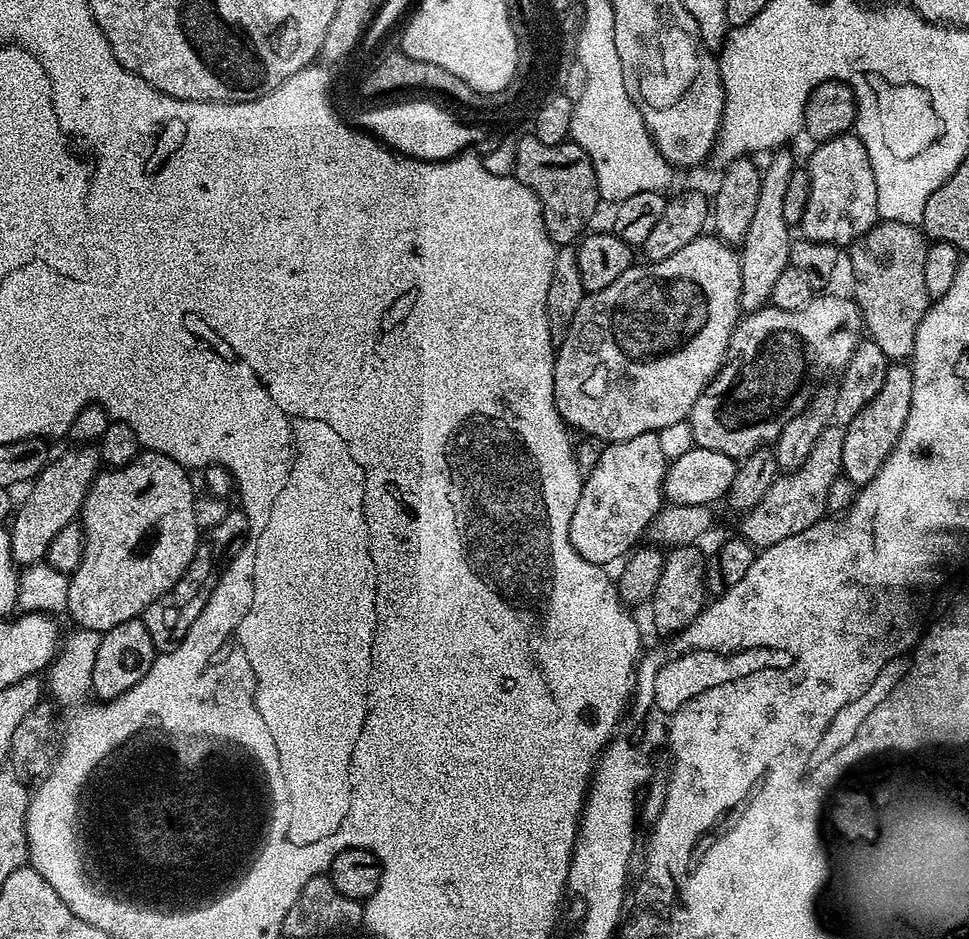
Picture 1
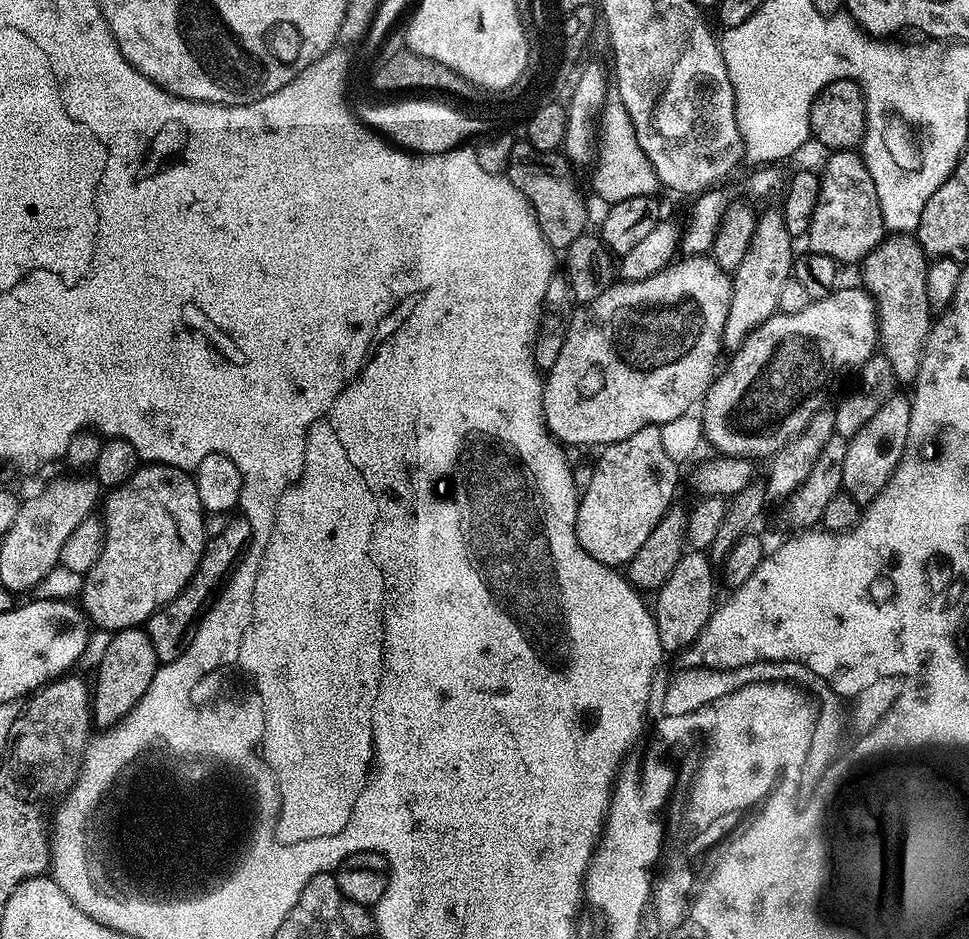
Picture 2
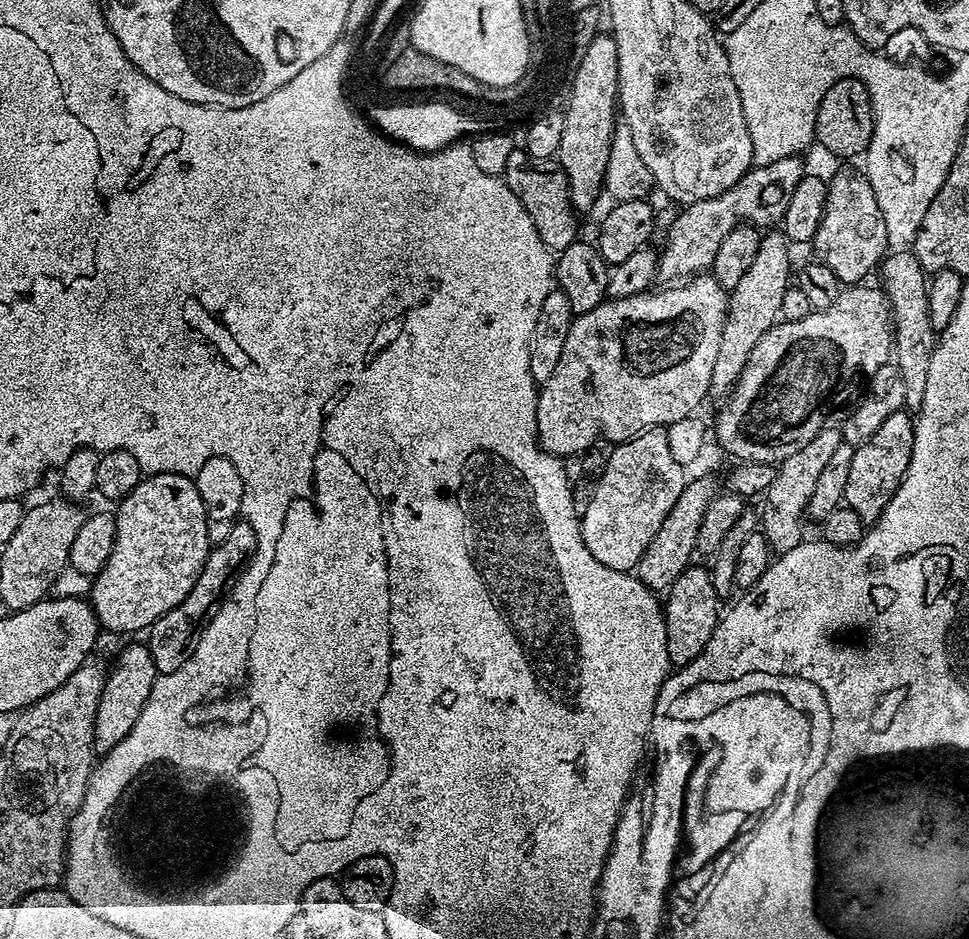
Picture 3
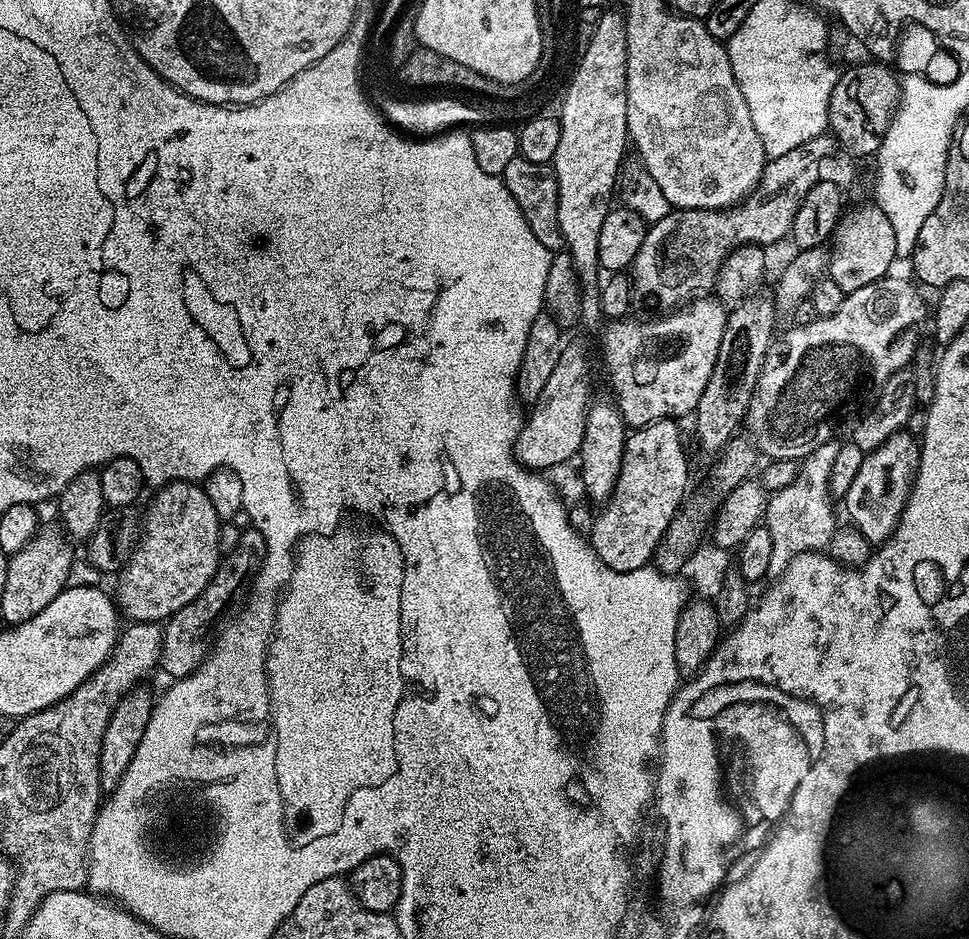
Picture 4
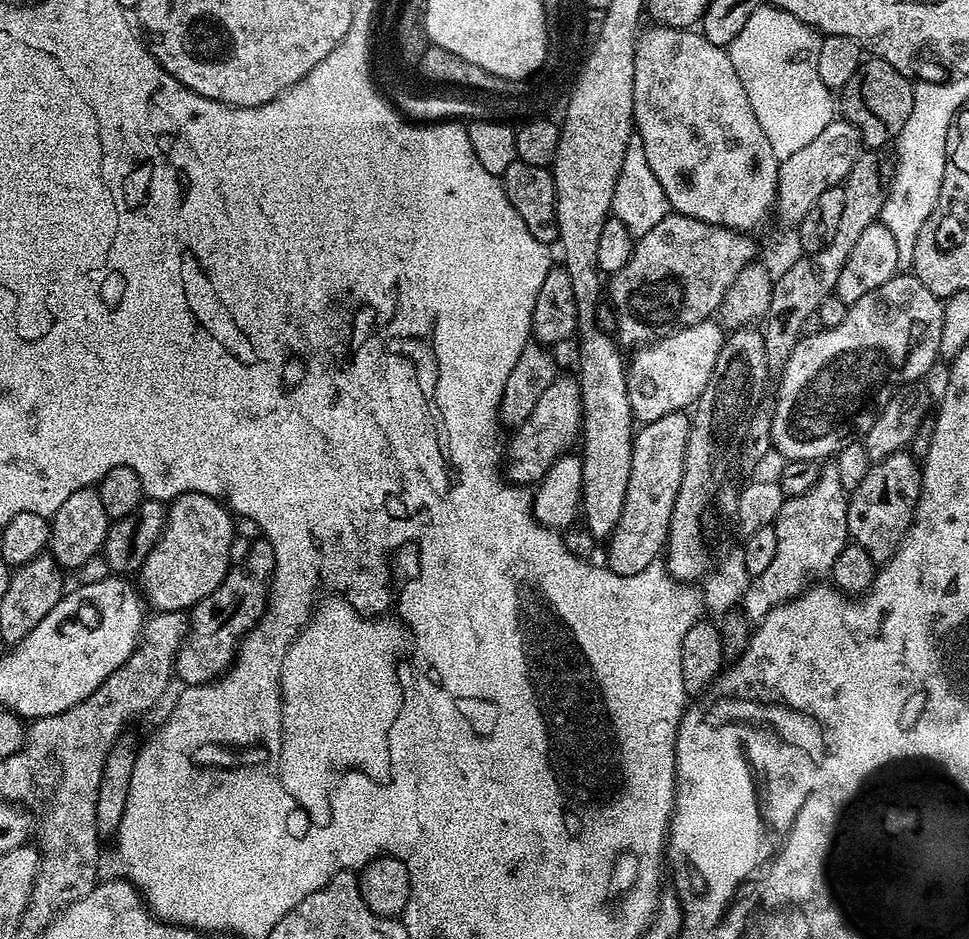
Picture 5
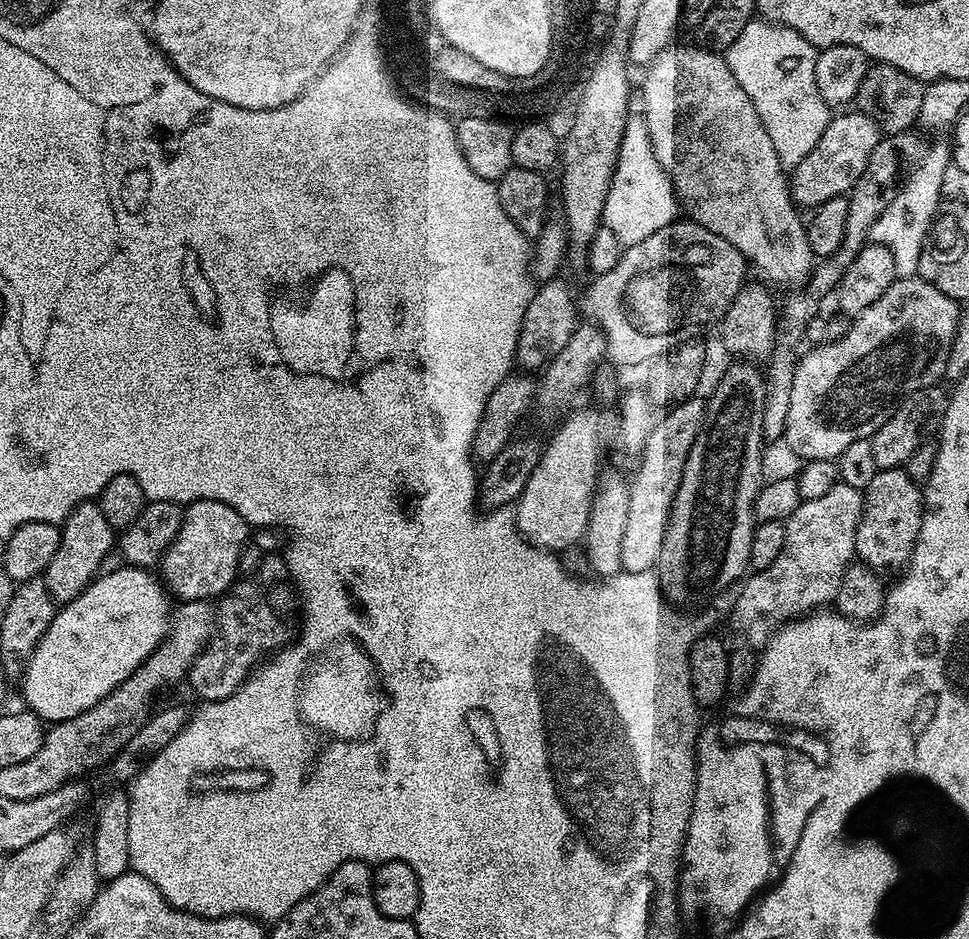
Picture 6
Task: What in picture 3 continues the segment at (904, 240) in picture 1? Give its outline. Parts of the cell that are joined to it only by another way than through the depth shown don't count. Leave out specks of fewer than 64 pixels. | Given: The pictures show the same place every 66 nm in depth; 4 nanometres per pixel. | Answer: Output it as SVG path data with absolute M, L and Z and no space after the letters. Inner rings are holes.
M912 250L889 251L878 265L878 276L879 272L879 283L884 295L888 297L888 306L892 313L894 363L906 386L904 402L909 409L916 410L920 407L926 388L926 370L930 368L930 354L934 343L934 331L927 310L926 273Z

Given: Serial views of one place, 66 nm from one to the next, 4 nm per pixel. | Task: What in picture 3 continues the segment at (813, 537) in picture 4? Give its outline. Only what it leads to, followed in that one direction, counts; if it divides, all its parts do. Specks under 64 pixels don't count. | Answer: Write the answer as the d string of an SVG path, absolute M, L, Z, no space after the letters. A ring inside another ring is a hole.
M821 427L810 442L806 442L790 458L781 460L776 468L776 477L770 482L768 491L763 493L764 516L762 512L762 531L772 547L773 553L779 554L798 546L806 536L804 520L808 499L814 494L814 486L818 482L818 474L826 468L826 462L834 456L834 450L842 443L842 432L839 427Z

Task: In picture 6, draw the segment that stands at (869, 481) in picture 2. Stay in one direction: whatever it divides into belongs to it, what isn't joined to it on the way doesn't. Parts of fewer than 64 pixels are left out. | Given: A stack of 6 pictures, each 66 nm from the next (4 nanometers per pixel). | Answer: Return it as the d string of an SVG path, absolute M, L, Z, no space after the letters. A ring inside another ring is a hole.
M903 467L886 468L876 471L862 495L864 509L856 531L856 556L859 563L888 578L891 572L899 573L912 559L924 513L922 488L909 478Z

